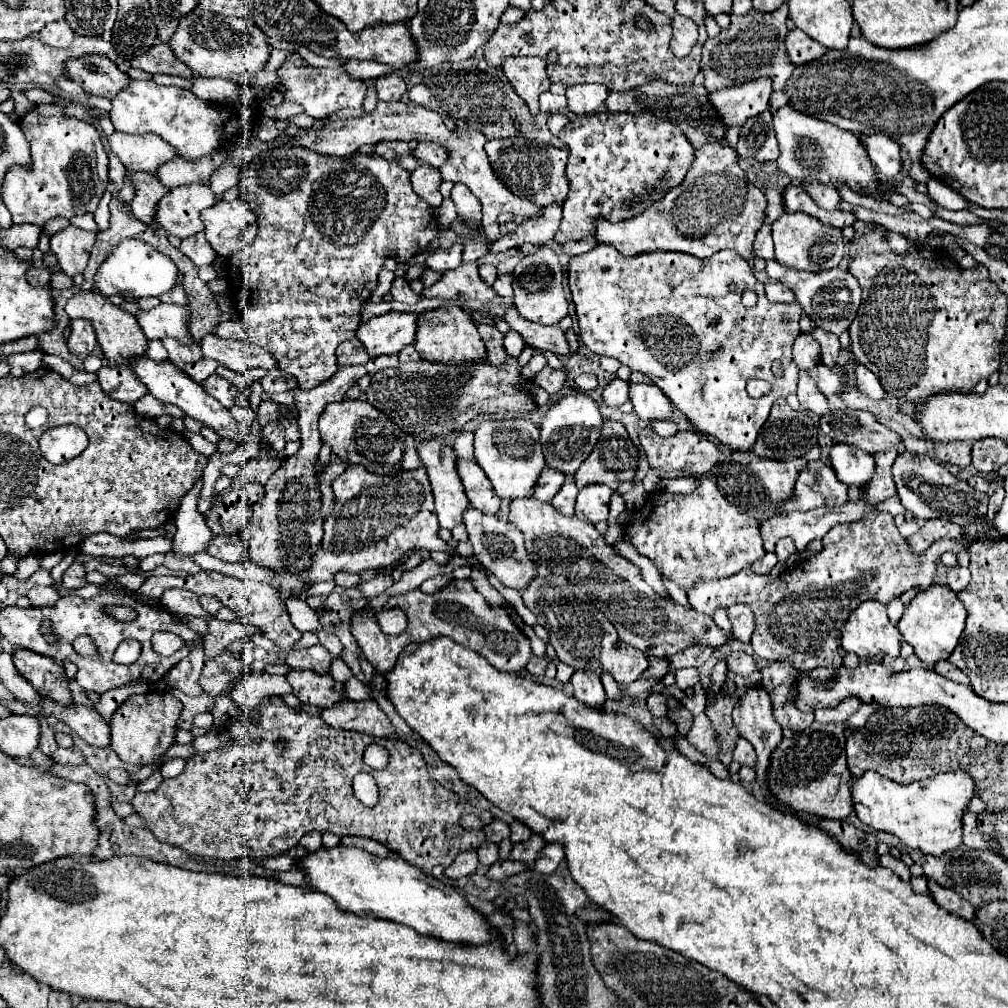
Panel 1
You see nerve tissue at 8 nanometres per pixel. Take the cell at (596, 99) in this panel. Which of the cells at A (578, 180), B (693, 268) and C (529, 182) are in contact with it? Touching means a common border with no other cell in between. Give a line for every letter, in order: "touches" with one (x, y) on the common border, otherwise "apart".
A: touches (588, 114)
B: apart
C: apart

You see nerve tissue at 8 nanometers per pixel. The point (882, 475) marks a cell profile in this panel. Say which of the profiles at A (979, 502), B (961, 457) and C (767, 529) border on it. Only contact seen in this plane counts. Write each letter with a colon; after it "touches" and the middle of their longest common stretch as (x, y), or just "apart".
A: touches (892, 473)
B: apart
C: touches (879, 502)

